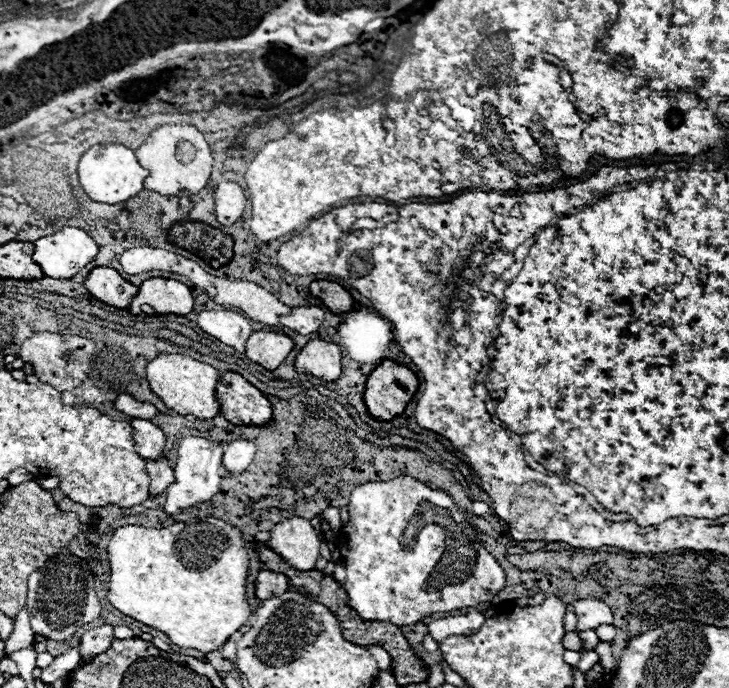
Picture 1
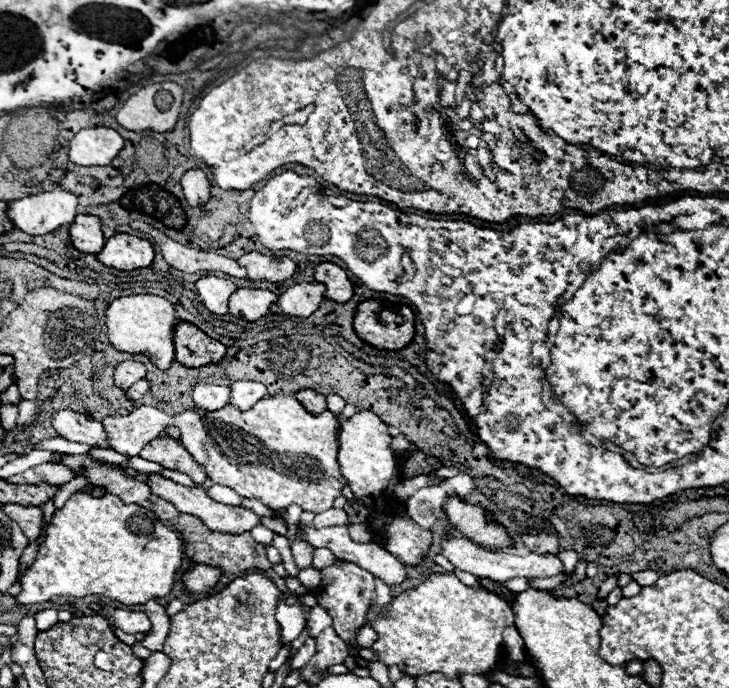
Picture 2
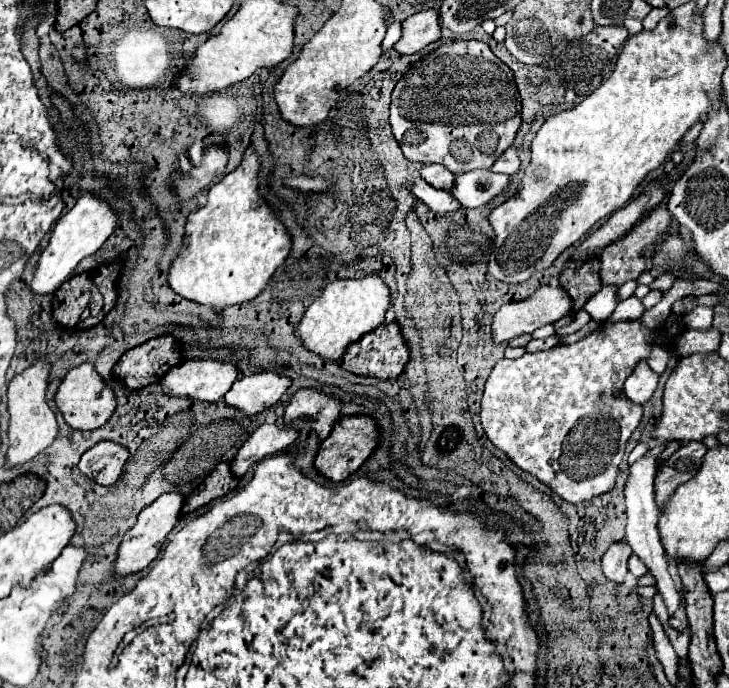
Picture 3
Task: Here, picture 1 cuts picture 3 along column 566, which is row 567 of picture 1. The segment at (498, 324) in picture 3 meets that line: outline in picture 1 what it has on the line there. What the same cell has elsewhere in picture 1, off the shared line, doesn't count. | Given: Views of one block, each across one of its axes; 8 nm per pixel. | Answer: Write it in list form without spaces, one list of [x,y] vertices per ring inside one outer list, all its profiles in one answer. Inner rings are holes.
[[[300,516],[280,520],[276,526],[272,526],[268,544],[274,552],[280,552],[280,556],[284,556],[284,560],[288,560],[292,568],[316,568],[320,546],[316,530],[310,526],[308,520]]]

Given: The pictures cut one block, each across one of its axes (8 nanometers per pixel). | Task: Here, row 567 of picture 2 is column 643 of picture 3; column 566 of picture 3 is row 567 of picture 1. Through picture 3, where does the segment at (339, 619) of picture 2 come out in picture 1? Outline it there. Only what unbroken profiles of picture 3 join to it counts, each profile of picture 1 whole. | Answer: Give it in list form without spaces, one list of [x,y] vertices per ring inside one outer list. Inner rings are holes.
[[[412,476],[356,486],[348,502],[350,520],[338,534],[346,568],[342,588],[362,620],[410,626],[432,612],[482,604],[496,596],[506,576],[496,558],[474,538],[454,500]]]

